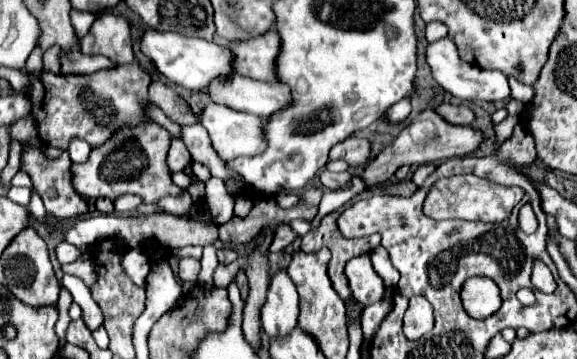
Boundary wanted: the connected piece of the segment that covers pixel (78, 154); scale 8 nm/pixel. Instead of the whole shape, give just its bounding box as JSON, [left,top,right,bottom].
[68,140,90,164]

